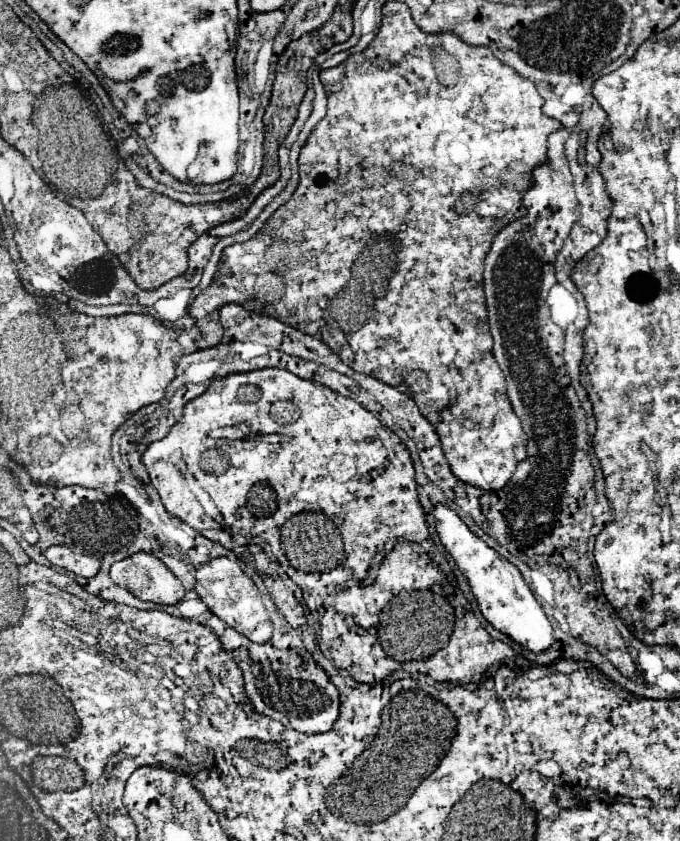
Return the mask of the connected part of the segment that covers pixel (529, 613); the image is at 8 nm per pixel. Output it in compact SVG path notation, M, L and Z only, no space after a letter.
M436 505L434 507L434 521L436 521L436 531L438 531L438 537L440 537L442 545L452 555L454 563L464 573L464 577L468 579L472 595L476 597L478 607L480 607L482 615L486 617L486 621L494 629L502 631L512 641L520 643L522 647L526 647L534 653L540 653L540 651L548 649L554 641L552 623L546 619L540 603L536 601L536 597L528 589L528 585L526 585L522 573L518 571L518 567L512 565L502 555L498 555L478 535L474 535L466 527L466 523L450 507Z

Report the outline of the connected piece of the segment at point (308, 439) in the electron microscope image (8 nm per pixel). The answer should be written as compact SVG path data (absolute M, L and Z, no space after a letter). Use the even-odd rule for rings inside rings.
M258 369L216 377L200 397L192 399L184 407L182 419L170 429L170 433L164 439L148 445L142 455L142 463L146 465L150 483L160 493L162 503L170 515L182 519L186 525L190 525L210 541L218 537L222 545L224 533L230 535L230 539L234 541L234 545L230 545L232 551L238 555L238 559L244 559L256 569L256 573L262 575L270 599L286 617L290 627L294 627L294 631L302 637L308 653L325 669L327 675L332 677L338 674L338 669L346 670L348 685L350 679L352 685L388 681L388 657L384 657L384 649L380 649L380 657L352 657L356 639L358 643L376 641L376 627L380 623L384 605L388 605L388 593L396 593L396 589L428 591L428 581L432 581L432 577L436 575L436 565L432 565L432 561L424 557L424 551L434 551L434 543L430 539L428 523L418 501L410 451L402 445L400 437L394 431L382 425L360 403L342 397L316 381L300 379L284 369ZM282 401L290 403L292 415L298 417L296 421L276 421L272 407ZM220 427L240 427L246 435L279 434L292 439L272 445L208 437L208 431ZM324 515L338 527L346 553L342 563L330 571L312 569L312 563L308 561L308 549L304 549L304 541L324 541ZM388 539L412 541L408 557L416 557L420 565L412 565L412 569L400 569L400 553L386 553L382 559L384 569L388 569L388 573L384 573L384 589L376 589L376 580L372 585L346 588L350 583L360 583L366 579L368 569L374 563L374 555L384 549Z

